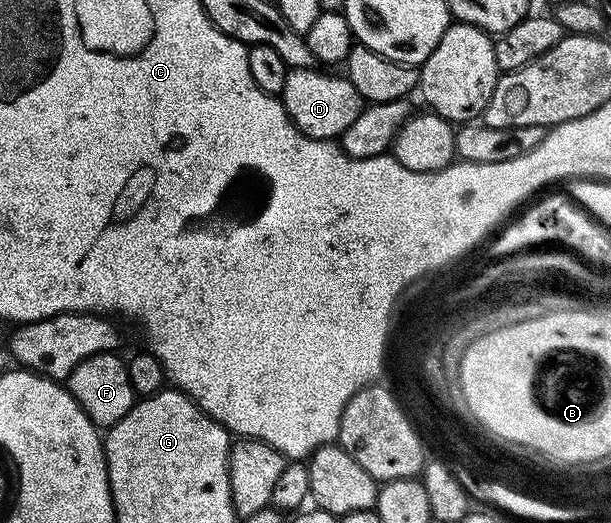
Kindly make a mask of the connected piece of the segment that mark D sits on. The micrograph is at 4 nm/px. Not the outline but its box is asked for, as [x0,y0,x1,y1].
[280,68,364,139]

